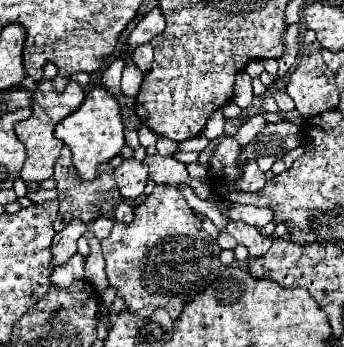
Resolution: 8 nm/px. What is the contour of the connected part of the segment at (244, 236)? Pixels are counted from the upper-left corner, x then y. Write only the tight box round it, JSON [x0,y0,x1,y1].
[227,220,271,256]

